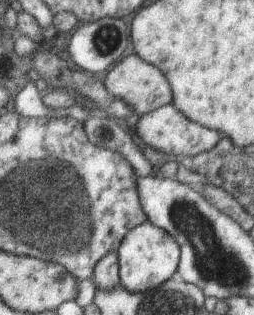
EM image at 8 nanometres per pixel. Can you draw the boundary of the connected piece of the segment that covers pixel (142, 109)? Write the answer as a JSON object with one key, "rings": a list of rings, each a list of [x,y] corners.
{"rings":[[[127,54],[109,69],[103,85],[109,95],[123,100],[137,115],[143,115],[172,103],[170,83],[159,68],[143,61],[137,54]]]}

